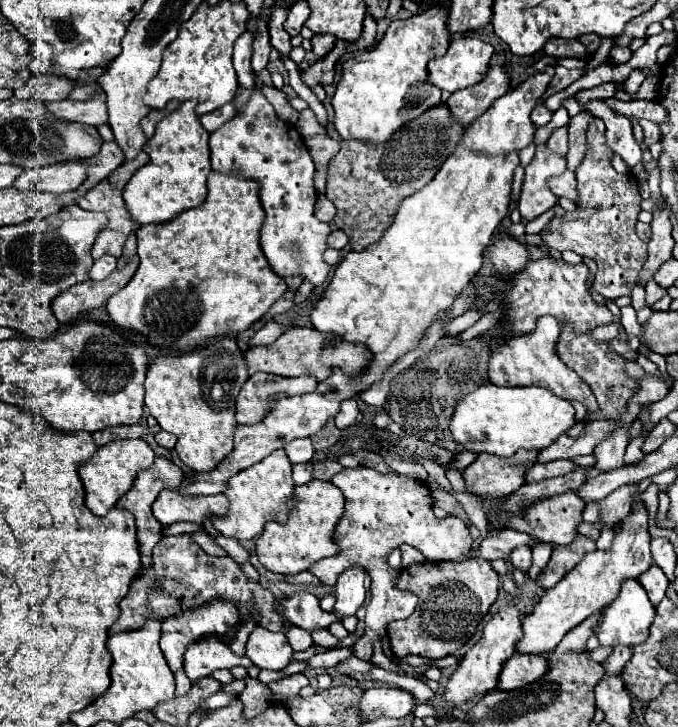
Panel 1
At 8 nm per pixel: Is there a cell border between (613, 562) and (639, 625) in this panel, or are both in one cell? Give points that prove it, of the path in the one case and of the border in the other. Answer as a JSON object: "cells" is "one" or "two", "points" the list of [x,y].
{"cells":"two","points":[[602,610],[603,607],[610,605],[618,597],[622,584],[626,580],[638,580]]}

